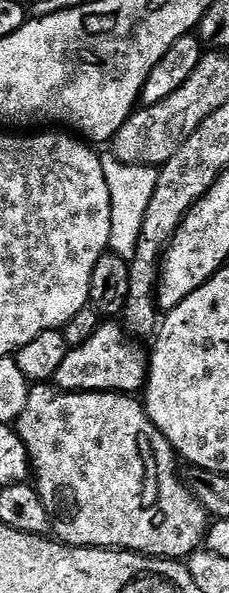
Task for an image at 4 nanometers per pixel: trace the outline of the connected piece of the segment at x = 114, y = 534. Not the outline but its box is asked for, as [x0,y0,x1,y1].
[16,383,208,559]

